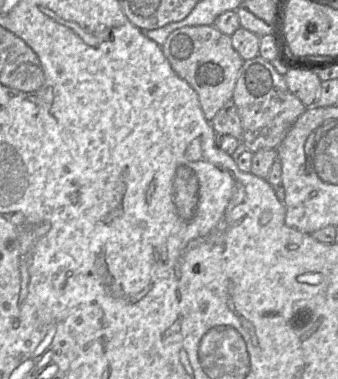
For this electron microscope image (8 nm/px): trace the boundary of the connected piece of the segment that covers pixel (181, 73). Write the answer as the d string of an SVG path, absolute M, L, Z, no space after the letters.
M213 25L186 26L173 31L162 46L162 51L176 74L198 94L204 116L210 122L223 105L232 99L234 88L244 60L232 46L231 36L223 34Z

